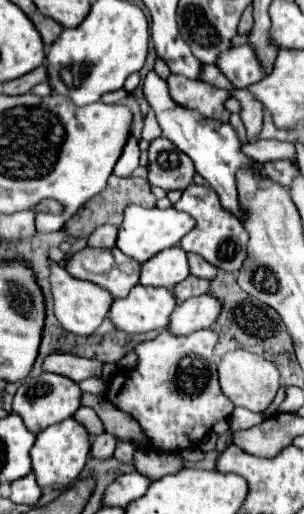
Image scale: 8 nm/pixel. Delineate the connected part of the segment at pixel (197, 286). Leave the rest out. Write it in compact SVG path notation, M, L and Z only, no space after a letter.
M190 274L186 280L182 280L180 284L176 284L176 286L172 288L172 292L174 292L174 296L176 296L178 302L184 302L184 300L188 300L188 298L192 298L192 296L206 294L206 292L208 292L208 286L210 286L208 280Z

